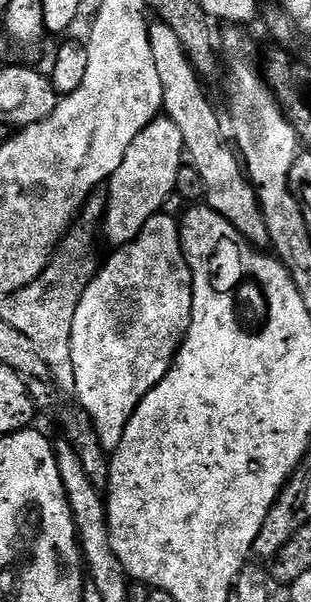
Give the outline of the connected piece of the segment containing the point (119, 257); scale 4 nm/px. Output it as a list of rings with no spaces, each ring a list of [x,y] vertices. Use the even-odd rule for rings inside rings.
[[[167,212],[154,214],[149,220],[149,224],[145,224],[145,228],[141,228],[141,232],[132,242],[126,242],[125,245],[118,247],[114,253],[115,255],[108,262],[106,259],[100,265],[99,272],[89,284],[89,288],[85,288],[85,296],[81,296],[81,304],[77,304],[77,316],[73,316],[73,336],[71,337],[73,376],[75,377],[73,394],[74,397],[79,397],[77,402],[81,409],[89,412],[89,416],[93,420],[93,428],[97,428],[97,437],[101,439],[101,444],[109,452],[113,452],[121,444],[121,440],[125,436],[125,428],[144,396],[171,370],[171,363],[175,361],[175,355],[178,354],[183,339],[187,336],[187,329],[193,316],[193,276],[183,251],[181,236],[179,235],[179,222],[176,219],[171,219]]]

